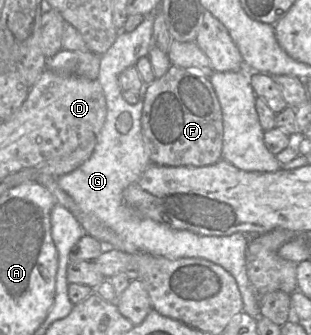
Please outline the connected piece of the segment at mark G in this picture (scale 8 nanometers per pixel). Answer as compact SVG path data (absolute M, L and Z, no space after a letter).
M146 16L135 30L120 31L113 45L101 55L98 81L106 99L106 120L93 153L78 168L57 178L58 185L83 211L95 216L139 251L167 259L202 258L223 267L237 283L243 312L258 319L259 296L246 269L246 254L250 242L248 235L237 232L229 236L203 236L188 230L174 229L143 217L123 199L124 190L140 178L152 161L141 126L143 100L141 98L135 104L125 101L119 75L128 67L135 66L140 58L148 56L146 52L151 49L150 29L150 16Z

